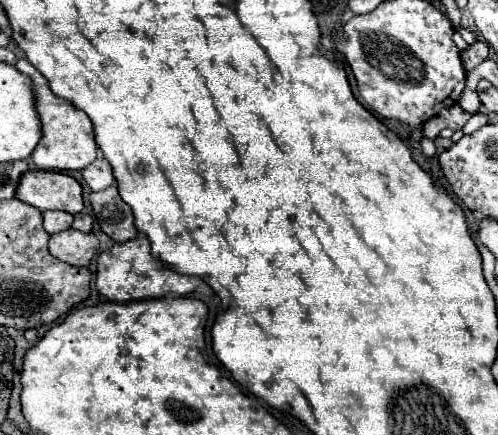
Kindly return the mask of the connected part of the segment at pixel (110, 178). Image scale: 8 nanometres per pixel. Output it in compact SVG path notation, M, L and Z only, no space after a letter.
M98 158L88 168L84 168L82 176L84 176L84 180L86 180L86 184L90 186L92 192L94 190L104 190L104 188L108 188L116 182L114 174L112 174L112 166L104 158Z

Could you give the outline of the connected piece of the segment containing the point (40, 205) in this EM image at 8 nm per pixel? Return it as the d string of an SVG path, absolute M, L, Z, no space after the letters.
M28 170L20 178L16 198L36 206L40 212L64 210L78 214L84 208L82 186L64 172Z

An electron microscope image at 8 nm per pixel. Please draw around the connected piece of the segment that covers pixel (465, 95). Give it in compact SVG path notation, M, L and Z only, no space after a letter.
M468 88L462 92L458 104L462 106L464 111L467 111L472 115L478 113L480 106L482 106L480 100L478 100L478 96L476 96L476 90L468 90Z

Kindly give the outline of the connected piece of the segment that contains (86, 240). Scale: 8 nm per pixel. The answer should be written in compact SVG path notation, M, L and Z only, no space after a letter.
M74 228L50 236L50 254L72 266L88 266L98 252L98 238Z

